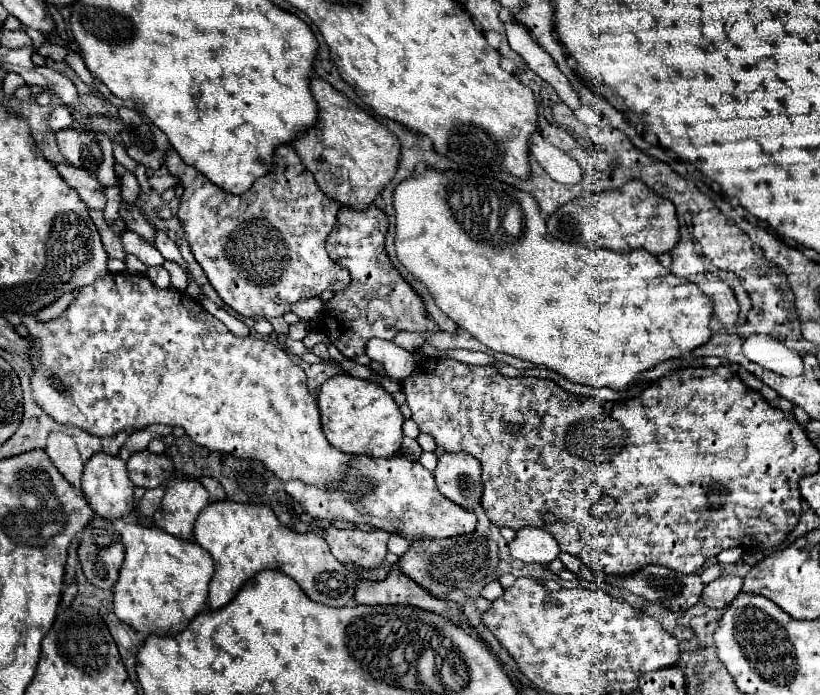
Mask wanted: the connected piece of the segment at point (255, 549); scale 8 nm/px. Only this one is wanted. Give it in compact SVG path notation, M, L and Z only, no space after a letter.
M229 499L209 503L195 521L195 541L207 549L215 561L209 609L219 609L229 603L241 585L263 569L281 569L317 603L345 607L353 601L355 575L333 557L327 541L317 533L295 533L289 527L283 527L267 505L247 505Z

